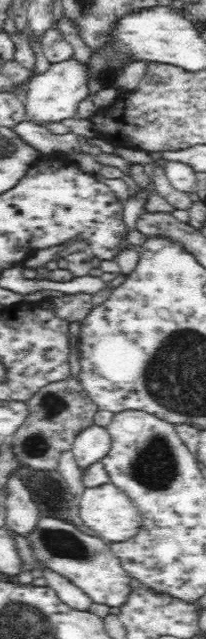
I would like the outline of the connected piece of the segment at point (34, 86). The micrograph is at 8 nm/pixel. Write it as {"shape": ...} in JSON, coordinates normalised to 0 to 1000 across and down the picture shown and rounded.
{"shape":[[[330,94],[330,97],[243,102],[214,114],[160,116],[126,125],[126,147],[102,158],[117,183],[155,194],[204,199],[364,185],[379,160],[427,152],[417,106],[422,103],[388,103],[354,94]]]}

